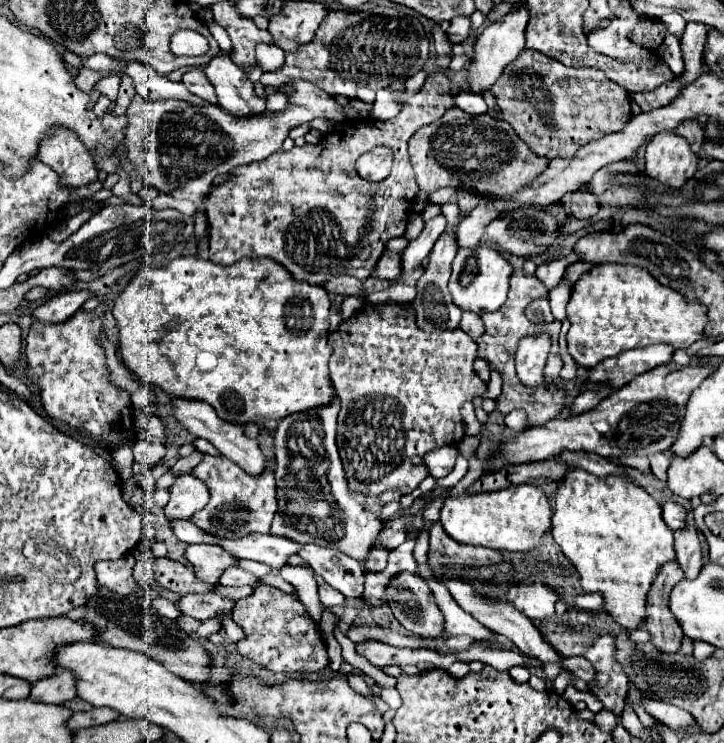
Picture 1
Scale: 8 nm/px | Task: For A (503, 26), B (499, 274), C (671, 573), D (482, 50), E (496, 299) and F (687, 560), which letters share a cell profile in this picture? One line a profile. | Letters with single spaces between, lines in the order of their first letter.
A D
B E
C
F

